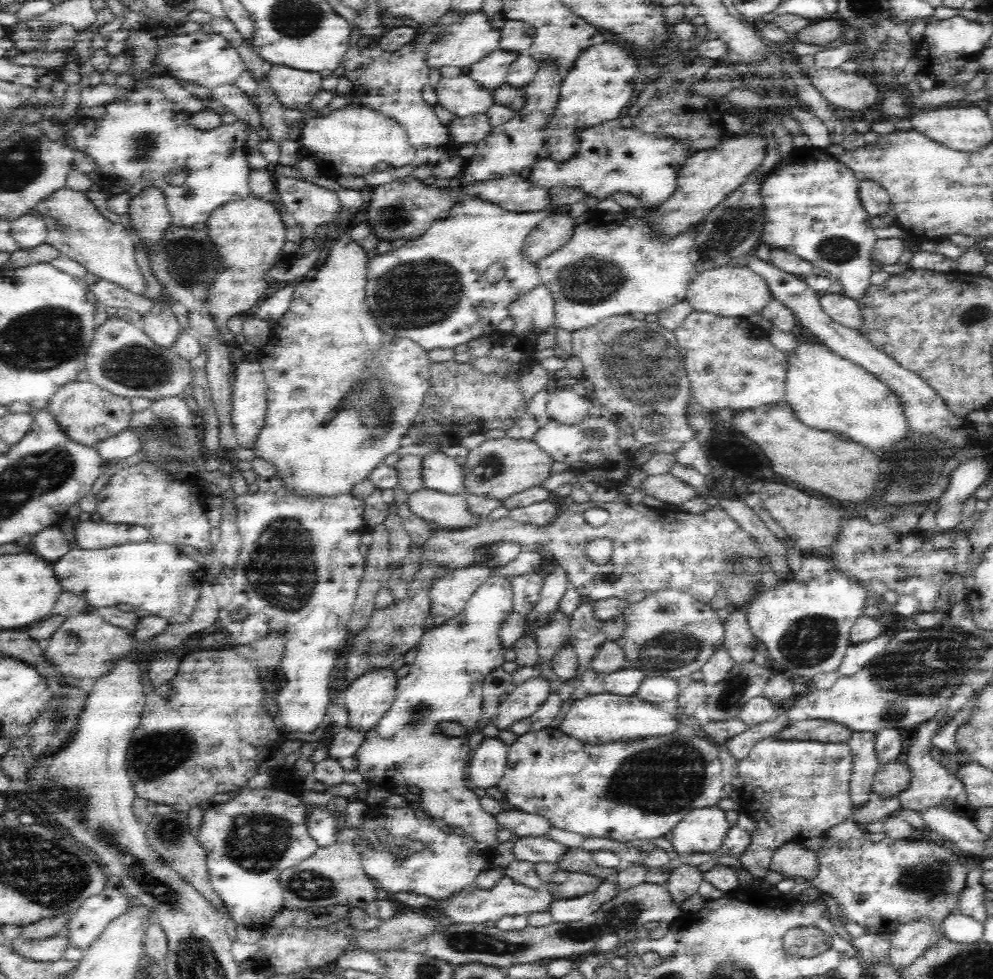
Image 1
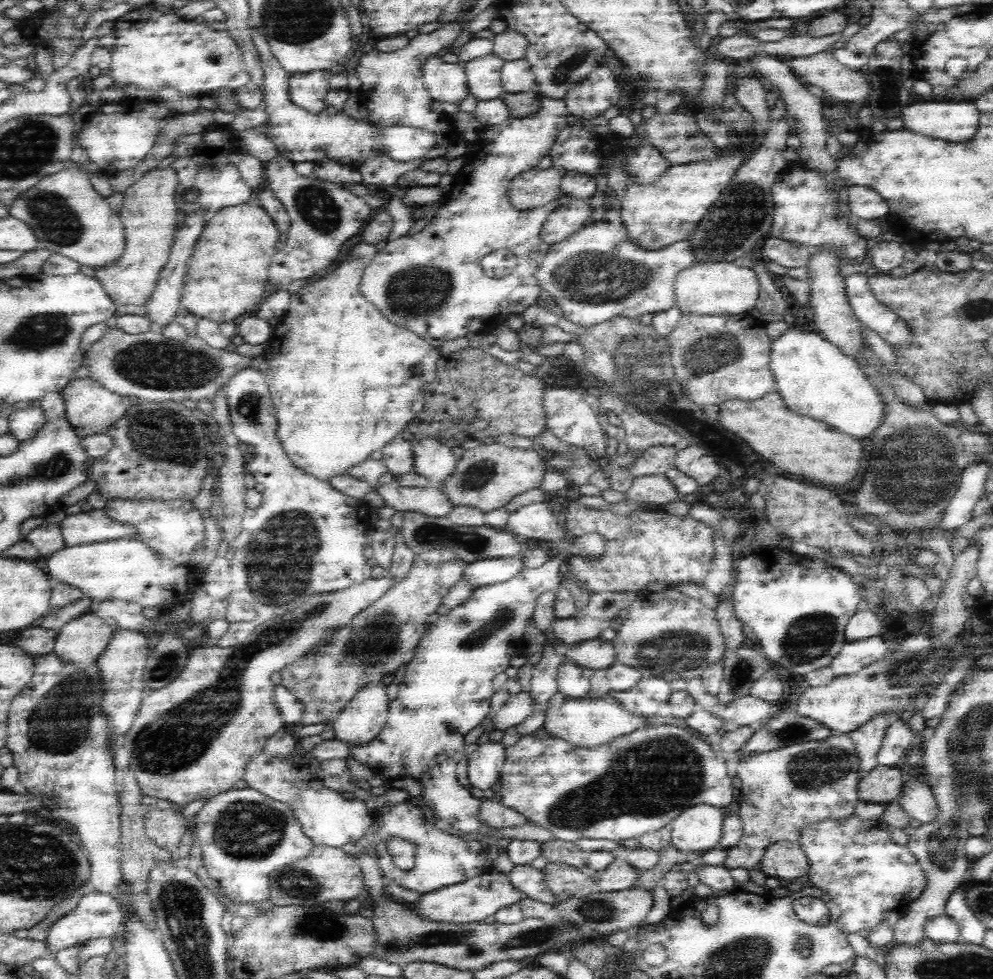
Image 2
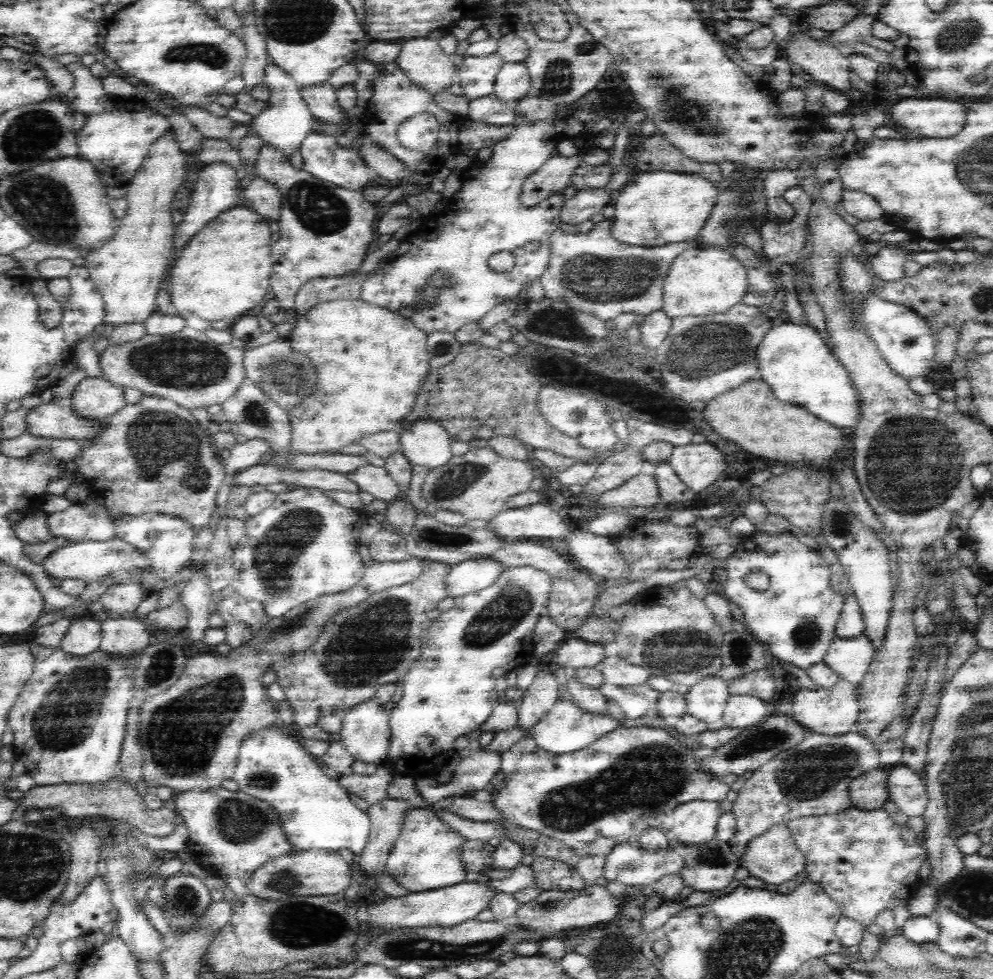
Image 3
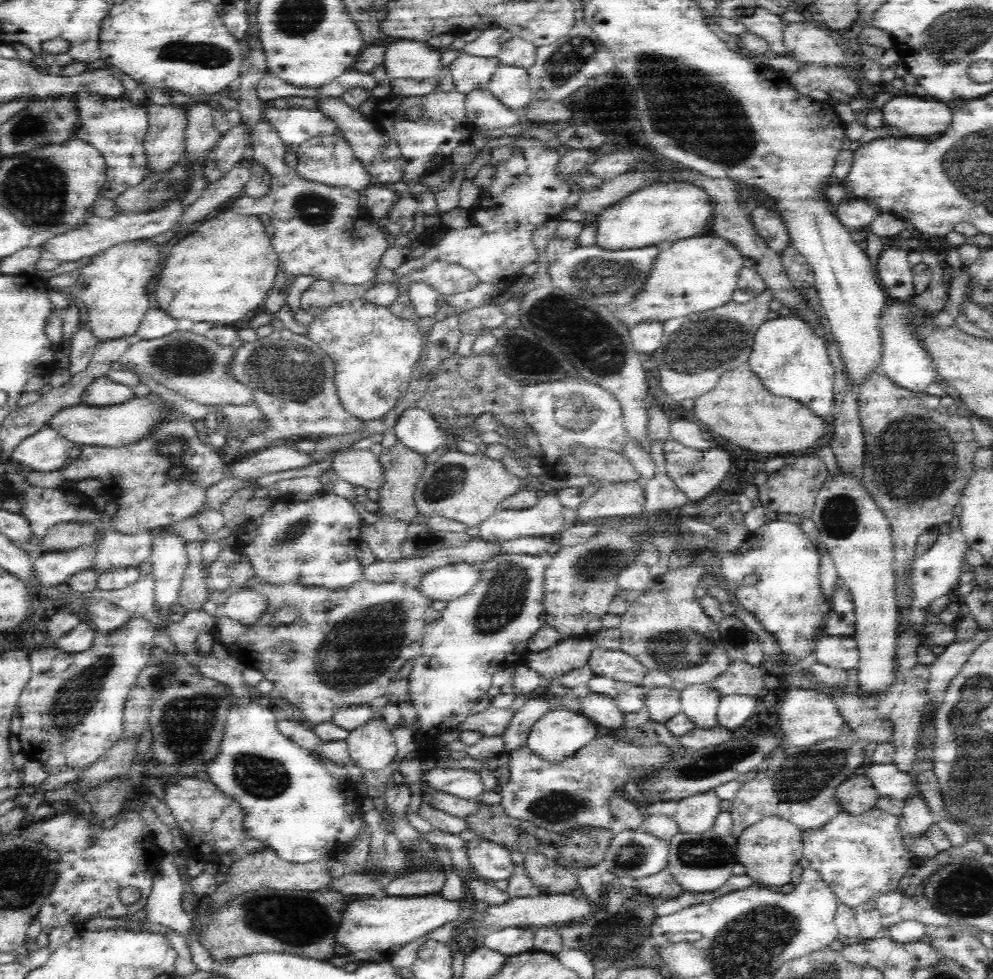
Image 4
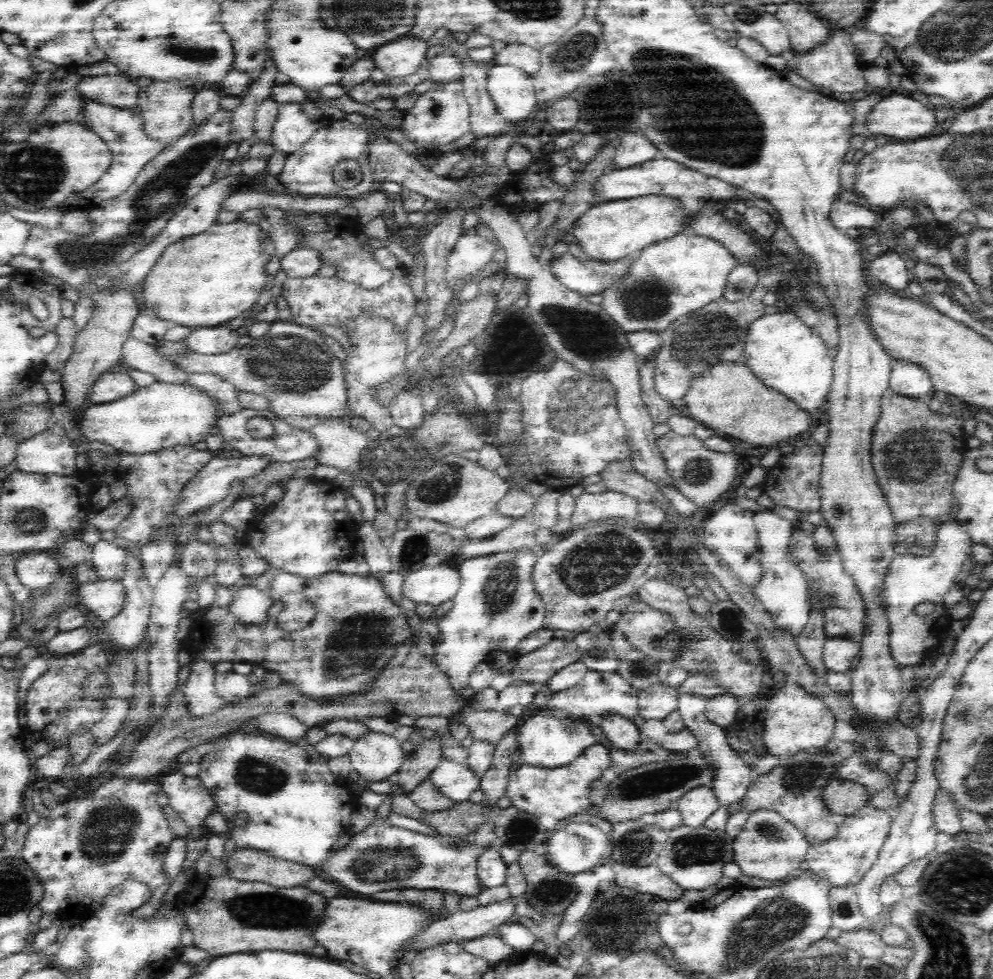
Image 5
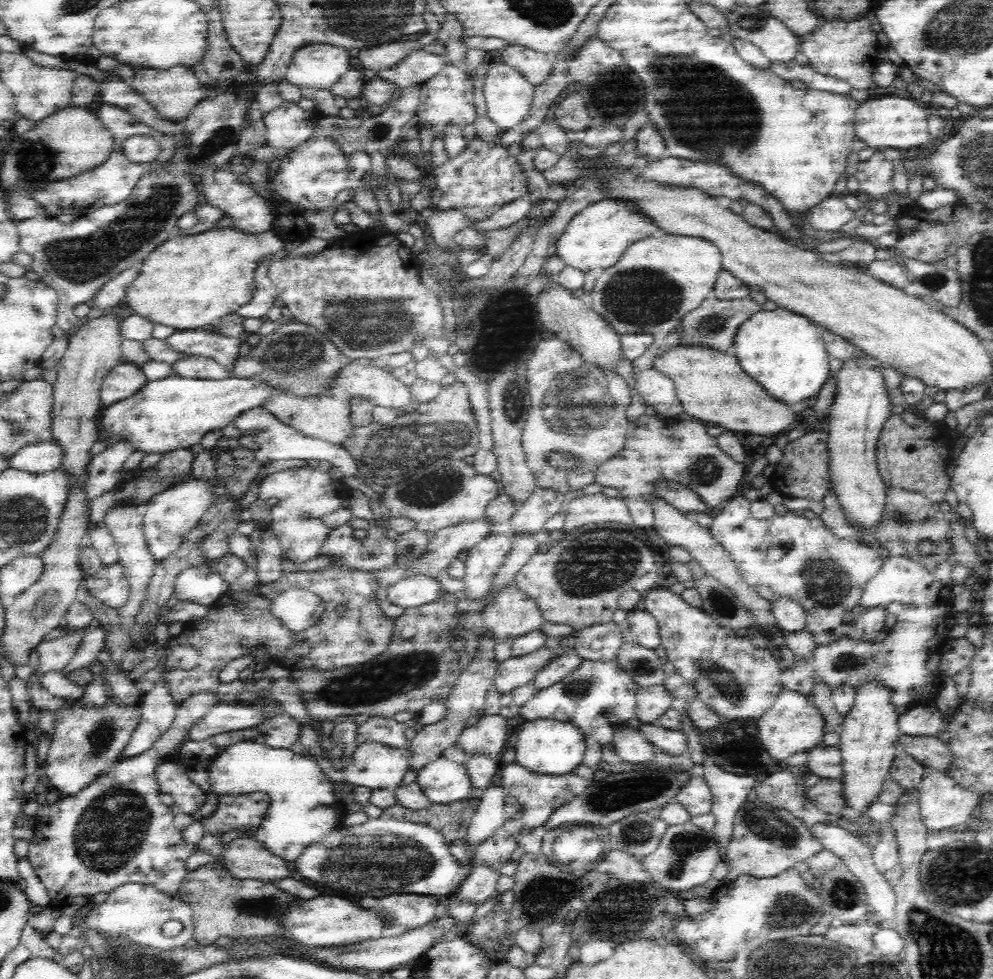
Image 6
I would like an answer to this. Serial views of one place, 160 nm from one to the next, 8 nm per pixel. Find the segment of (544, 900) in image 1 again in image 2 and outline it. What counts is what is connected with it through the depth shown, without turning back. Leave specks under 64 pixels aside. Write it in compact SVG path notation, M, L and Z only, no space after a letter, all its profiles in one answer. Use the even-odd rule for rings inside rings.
M490 869L488 872L470 880L422 895L417 902L416 914L434 922L468 924L483 921L484 918L490 918L490 916L496 916L504 908L516 906L515 904L520 904L525 898L523 892L514 888L506 873Z

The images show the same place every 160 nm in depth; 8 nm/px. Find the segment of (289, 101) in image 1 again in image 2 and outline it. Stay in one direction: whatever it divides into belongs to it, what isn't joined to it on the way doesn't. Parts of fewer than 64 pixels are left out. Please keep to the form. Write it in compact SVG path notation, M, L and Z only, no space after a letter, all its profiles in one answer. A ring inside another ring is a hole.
M328 71L292 72L288 73L288 95L296 107L304 111L318 114L327 110L324 98L331 90Z

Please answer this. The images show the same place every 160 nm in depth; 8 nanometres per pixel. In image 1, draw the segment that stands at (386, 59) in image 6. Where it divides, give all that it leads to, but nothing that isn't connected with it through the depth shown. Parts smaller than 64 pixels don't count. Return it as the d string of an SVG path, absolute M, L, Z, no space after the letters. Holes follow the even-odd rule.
M469 75L441 79L435 91L437 106L444 107L458 118L486 115L495 104L491 91L482 88Z

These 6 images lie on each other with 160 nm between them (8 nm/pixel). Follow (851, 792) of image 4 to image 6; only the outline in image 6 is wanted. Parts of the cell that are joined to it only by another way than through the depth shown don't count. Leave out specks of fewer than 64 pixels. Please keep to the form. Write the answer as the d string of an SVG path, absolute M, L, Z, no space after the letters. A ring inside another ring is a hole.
M822 779L807 790L807 798L815 804L820 812L840 814L848 808L841 780Z

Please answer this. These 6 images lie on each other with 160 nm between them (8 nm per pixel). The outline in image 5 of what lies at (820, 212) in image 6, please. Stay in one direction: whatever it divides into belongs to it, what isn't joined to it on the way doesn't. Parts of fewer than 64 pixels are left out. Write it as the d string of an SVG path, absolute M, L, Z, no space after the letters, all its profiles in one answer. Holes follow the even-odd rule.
M836 200L831 208L830 219L836 229L842 232L850 228L872 228L877 220L877 213L879 211L865 208L862 206L843 200Z

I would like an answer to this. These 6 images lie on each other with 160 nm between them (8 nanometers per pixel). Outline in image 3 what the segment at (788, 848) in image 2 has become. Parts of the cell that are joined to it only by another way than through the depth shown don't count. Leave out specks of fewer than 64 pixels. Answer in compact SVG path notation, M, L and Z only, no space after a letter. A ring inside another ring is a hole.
M777 824L750 841L740 866L767 884L784 884L786 880L795 880L805 870L805 860L804 853L800 852L787 825Z

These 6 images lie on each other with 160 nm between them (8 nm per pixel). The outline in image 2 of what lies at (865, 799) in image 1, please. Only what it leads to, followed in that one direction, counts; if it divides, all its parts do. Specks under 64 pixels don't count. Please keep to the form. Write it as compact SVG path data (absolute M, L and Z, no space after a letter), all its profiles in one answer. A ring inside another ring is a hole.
M888 713L878 715L870 722L847 734L854 745L854 749L856 749L856 755L858 755L858 782L869 776L870 772L879 766L877 758L879 748L881 747L884 734L886 734L886 728L890 726L890 723L888 721Z

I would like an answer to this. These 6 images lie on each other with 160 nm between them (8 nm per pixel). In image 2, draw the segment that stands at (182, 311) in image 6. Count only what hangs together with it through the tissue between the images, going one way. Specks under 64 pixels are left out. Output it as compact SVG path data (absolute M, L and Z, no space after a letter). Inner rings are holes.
M254 200L216 212L206 222L198 240L188 268L190 278L186 276L181 306L190 310L196 318L209 318L218 324L238 322L241 317L253 313L263 302L266 270L270 268L270 262L276 254L280 236L278 232L272 218ZM260 266L264 268L262 274L258 272Z

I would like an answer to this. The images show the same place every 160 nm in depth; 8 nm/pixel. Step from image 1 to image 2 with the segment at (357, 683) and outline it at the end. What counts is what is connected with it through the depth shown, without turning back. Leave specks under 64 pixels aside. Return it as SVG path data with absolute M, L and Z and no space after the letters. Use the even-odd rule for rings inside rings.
M382 680L366 684L342 708L333 722L334 738L362 745L378 736L389 714L391 700Z

